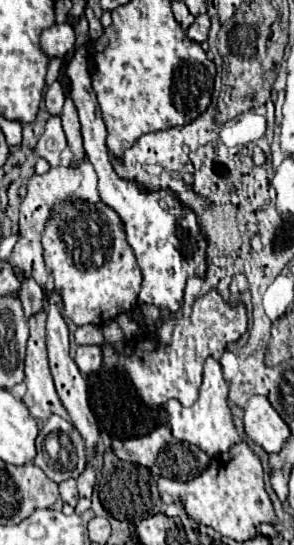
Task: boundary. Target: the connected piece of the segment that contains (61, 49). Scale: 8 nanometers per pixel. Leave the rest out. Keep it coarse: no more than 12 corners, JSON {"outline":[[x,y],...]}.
{"outline":[[53,24],[41,34],[47,56],[67,56],[75,46],[73,26]]}

